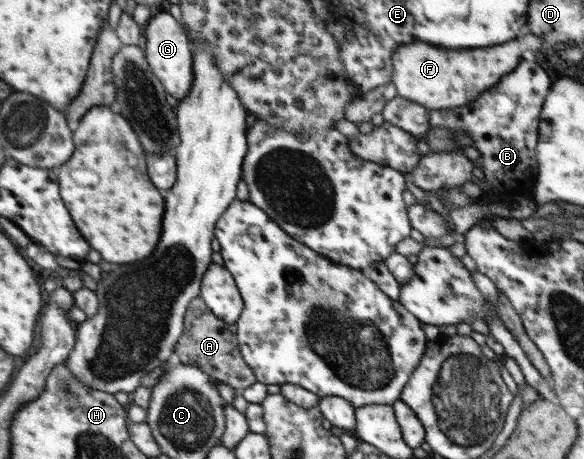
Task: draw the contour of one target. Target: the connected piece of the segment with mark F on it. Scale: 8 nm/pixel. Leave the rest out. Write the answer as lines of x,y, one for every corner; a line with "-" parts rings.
532,33
507,41
503,45
487,47
487,49
443,49
427,43
400,45
392,57
392,82
395,84
397,96
417,101
430,110
446,110
459,105
467,105
477,99
479,93
494,86
503,75
511,73
520,62
523,51
533,51
535,55
544,50
542,41

